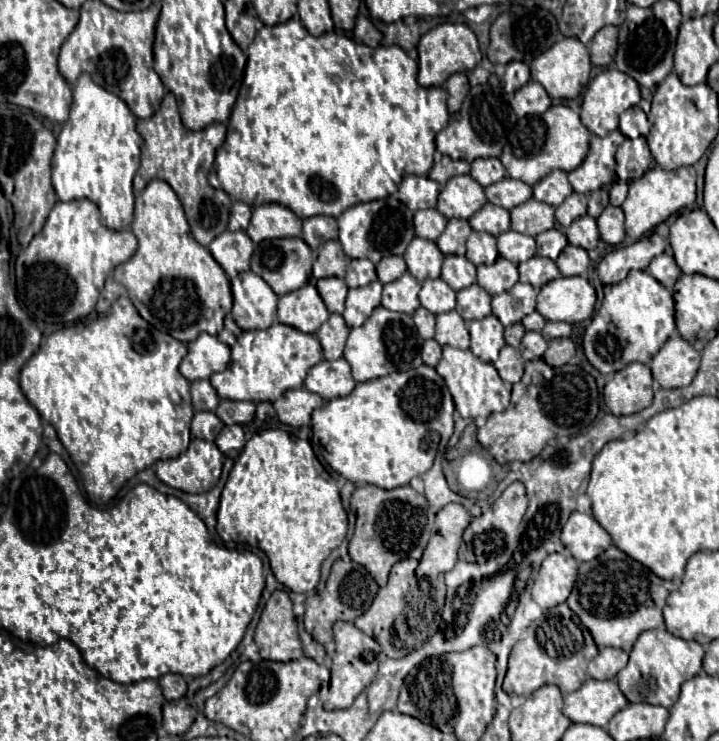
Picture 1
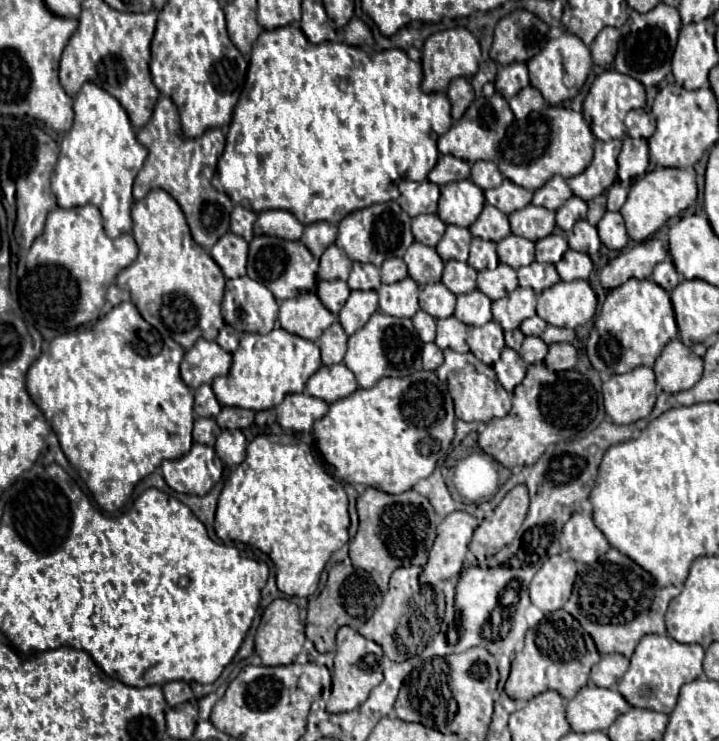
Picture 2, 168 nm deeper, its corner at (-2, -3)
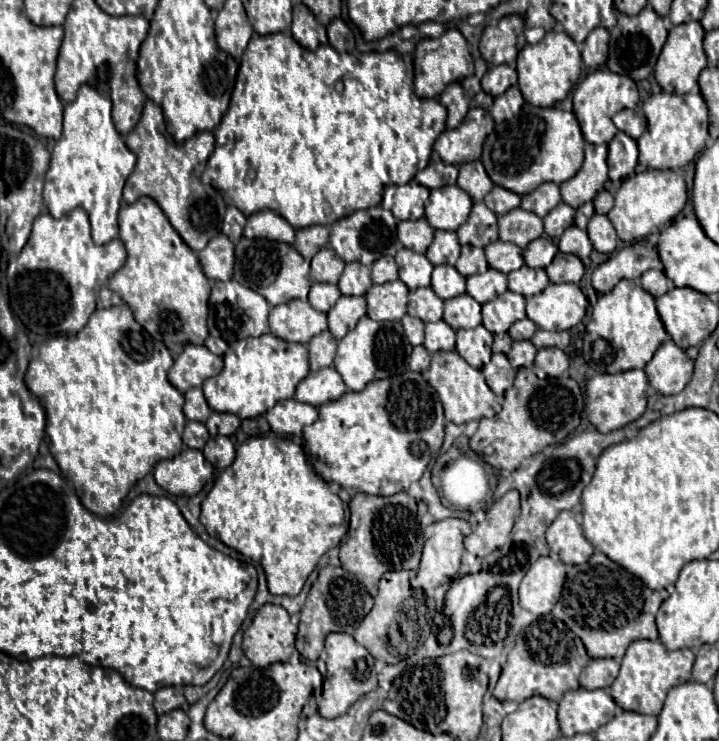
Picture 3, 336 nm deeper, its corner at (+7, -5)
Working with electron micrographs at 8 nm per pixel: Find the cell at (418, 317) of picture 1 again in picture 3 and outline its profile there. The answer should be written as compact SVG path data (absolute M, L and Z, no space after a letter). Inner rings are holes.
M406 314L402 318L402 326L404 326L404 332L406 332L406 338L410 340L412 346L418 346L424 342L424 322Z

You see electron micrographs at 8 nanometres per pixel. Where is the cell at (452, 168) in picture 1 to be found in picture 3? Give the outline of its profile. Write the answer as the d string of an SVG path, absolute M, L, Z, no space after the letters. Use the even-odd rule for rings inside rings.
M430 160L430 164L416 174L416 180L426 188L440 188L446 184L456 184L458 166L444 164L442 160Z

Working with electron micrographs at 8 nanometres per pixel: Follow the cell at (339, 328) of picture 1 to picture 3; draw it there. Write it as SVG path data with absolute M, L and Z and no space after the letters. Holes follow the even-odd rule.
M326 330L314 336L308 342L308 352L310 352L310 370L320 370L326 366L332 366L334 354L336 354L336 338Z

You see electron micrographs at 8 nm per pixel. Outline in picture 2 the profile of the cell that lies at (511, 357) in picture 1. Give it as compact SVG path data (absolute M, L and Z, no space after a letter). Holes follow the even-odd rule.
M505 348L501 352L501 358L499 362L493 366L495 372L497 372L497 378L501 382L501 386L507 390L507 392L513 392L513 388L517 384L521 384L521 380L525 378L525 372L527 372L527 364L519 358L519 354L511 348Z

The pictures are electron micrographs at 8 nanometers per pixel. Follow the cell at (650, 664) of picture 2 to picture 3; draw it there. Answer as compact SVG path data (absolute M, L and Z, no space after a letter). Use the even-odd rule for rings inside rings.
M634 640L624 654L618 678L610 686L610 696L624 710L658 716L664 706L668 690L690 680L692 664L694 654L688 648L670 652L660 640Z

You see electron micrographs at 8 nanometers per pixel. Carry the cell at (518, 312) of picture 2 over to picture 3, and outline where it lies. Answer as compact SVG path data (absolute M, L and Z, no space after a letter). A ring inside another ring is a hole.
M506 290L502 296L486 302L482 306L482 316L484 316L484 328L490 330L492 334L498 332L508 332L508 328L516 322L526 318L524 310L524 296L518 296L516 292Z

